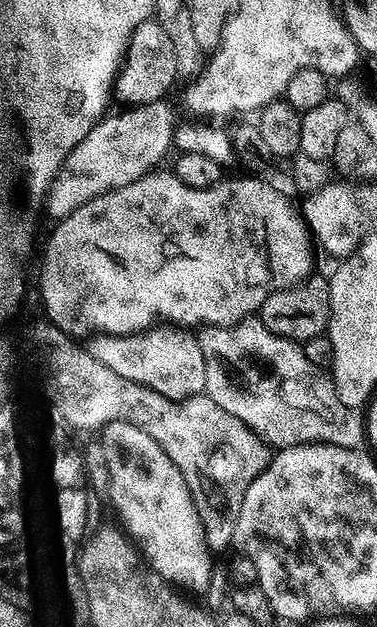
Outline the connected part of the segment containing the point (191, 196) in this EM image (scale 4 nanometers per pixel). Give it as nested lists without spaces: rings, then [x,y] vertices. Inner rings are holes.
[[[155,171],[152,173],[147,173],[146,176],[136,179],[136,183],[128,183],[128,187],[120,187],[119,189],[113,189],[108,191],[104,195],[99,197],[94,197],[88,203],[84,203],[84,207],[76,207],[76,211],[72,211],[72,215],[61,218],[57,222],[58,225],[54,229],[54,234],[50,237],[50,246],[46,249],[46,254],[42,257],[42,274],[38,277],[38,285],[42,288],[42,305],[46,308],[45,316],[48,318],[50,324],[56,326],[60,331],[70,334],[71,337],[78,339],[81,338],[81,333],[86,333],[85,335],[93,334],[95,331],[103,331],[105,333],[117,333],[119,335],[124,333],[141,333],[143,329],[151,328],[155,323],[175,323],[178,325],[183,325],[186,327],[195,327],[194,325],[201,326],[202,324],[217,325],[219,327],[233,327],[243,319],[249,318],[249,314],[246,309],[238,309],[238,285],[206,285],[206,281],[210,281],[210,269],[222,269],[222,273],[230,273],[230,281],[234,281],[234,277],[238,277],[238,273],[254,273],[254,278],[264,279],[266,281],[266,289],[276,292],[277,289],[287,288],[288,283],[301,283],[306,280],[307,277],[311,276],[312,270],[310,269],[314,265],[314,249],[316,251],[315,242],[312,240],[312,234],[309,226],[306,223],[305,218],[302,213],[277,189],[274,185],[269,185],[266,181],[261,181],[258,177],[234,177],[231,179],[224,179],[220,183],[216,183],[212,187],[207,189],[197,189],[196,187],[188,187],[184,183],[180,183],[180,179],[175,177],[173,172],[166,171]]]

